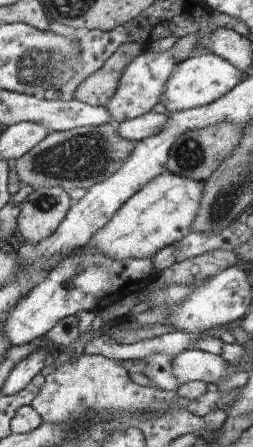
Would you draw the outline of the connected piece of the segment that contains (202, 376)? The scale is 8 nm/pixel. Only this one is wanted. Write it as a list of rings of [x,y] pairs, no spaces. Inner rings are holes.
[[[195,349],[183,351],[173,359],[175,379],[180,384],[201,380],[214,385],[226,375],[227,367],[229,361],[222,355]]]

